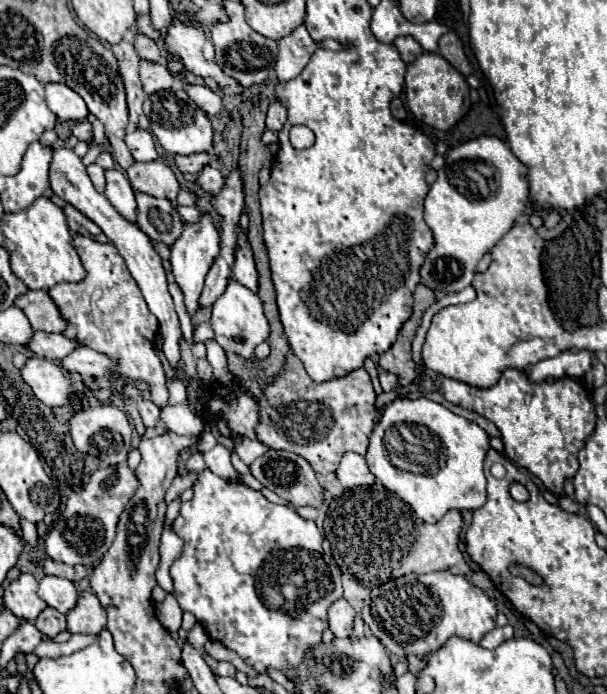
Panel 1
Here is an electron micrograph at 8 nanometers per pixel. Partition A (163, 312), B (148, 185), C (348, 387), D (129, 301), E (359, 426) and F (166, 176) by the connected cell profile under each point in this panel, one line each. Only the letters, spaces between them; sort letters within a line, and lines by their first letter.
A
B F
C E
D

